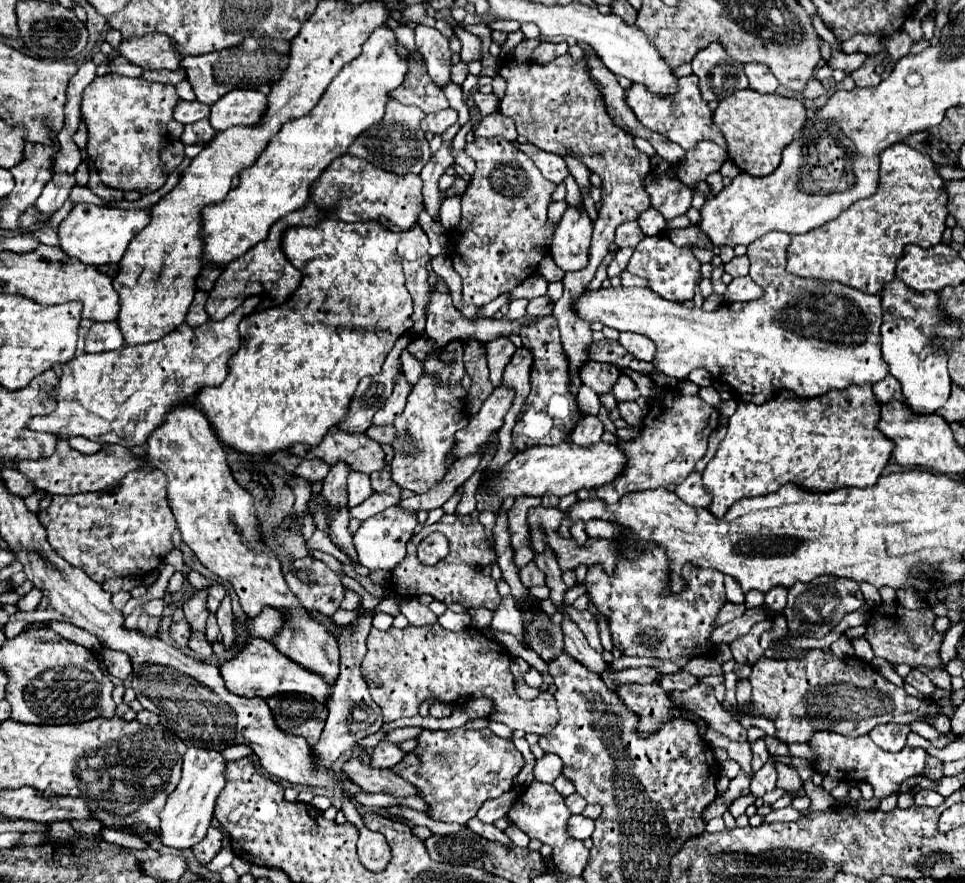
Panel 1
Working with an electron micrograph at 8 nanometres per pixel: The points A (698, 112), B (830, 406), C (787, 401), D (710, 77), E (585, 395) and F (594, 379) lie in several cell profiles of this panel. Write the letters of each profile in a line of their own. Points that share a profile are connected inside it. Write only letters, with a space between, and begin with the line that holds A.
A
B C
D
E
F

